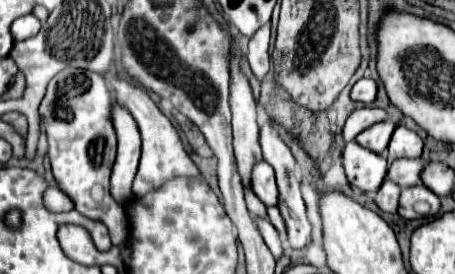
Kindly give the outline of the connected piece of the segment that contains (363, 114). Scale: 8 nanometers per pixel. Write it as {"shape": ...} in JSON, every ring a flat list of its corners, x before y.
{"shape":[[359,108,355,112,351,112,351,116,347,118,345,126,343,126,343,140,351,142,355,140,355,136,359,132,363,132,365,128,387,120,387,112,381,108]]}

